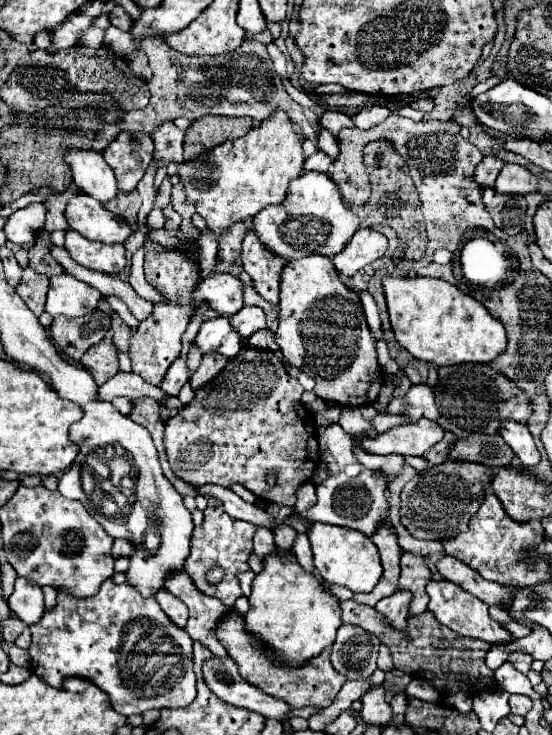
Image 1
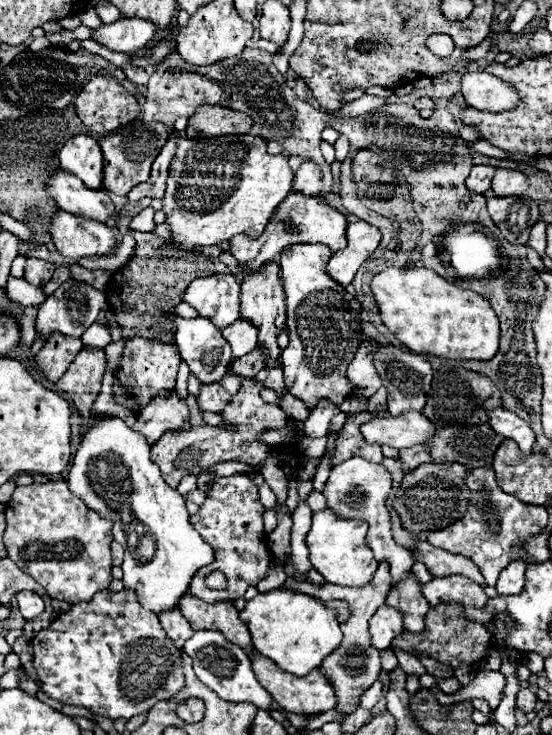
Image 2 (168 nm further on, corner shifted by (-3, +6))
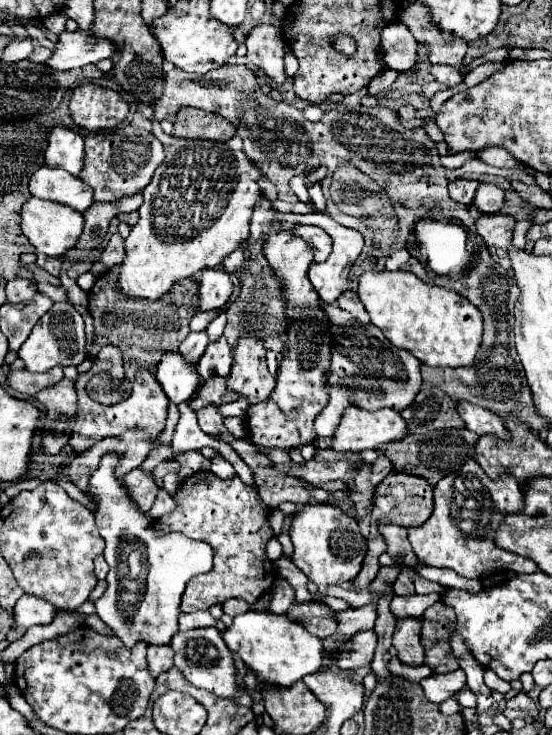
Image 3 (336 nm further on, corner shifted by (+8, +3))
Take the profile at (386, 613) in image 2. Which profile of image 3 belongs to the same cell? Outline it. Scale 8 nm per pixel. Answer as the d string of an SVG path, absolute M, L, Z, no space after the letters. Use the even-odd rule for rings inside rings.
M374 629L358 631L356 637L350 641L348 651L344 651L344 655L340 655L340 667L358 669L358 667L368 665L372 661L376 643L378 643L378 635Z

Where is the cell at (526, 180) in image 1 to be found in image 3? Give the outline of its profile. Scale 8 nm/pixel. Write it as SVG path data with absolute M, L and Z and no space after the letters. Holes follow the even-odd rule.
M480 183L476 197L474 197L474 205L482 213L498 213L502 203L504 203L504 189L492 183Z

